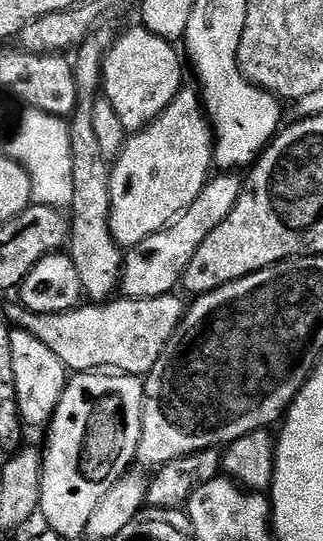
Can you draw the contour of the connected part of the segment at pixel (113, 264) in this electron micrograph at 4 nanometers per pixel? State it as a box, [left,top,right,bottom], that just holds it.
[68,31,124,303]

